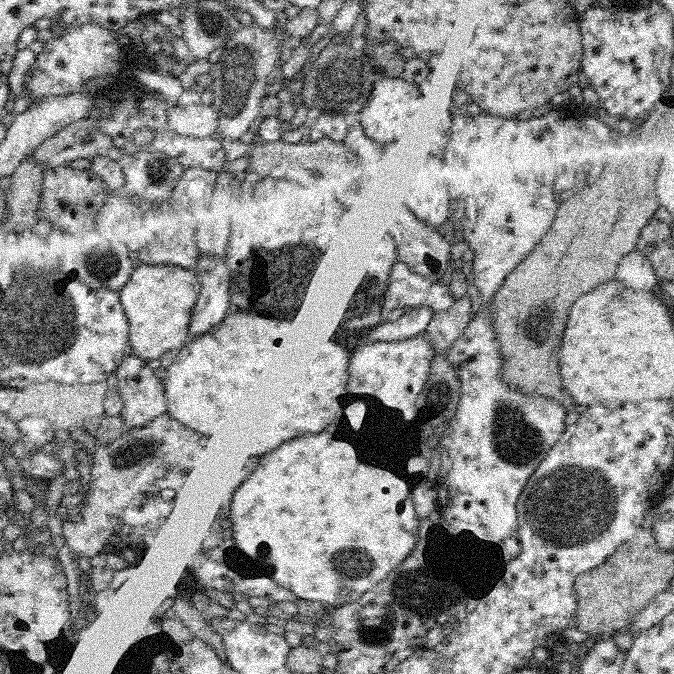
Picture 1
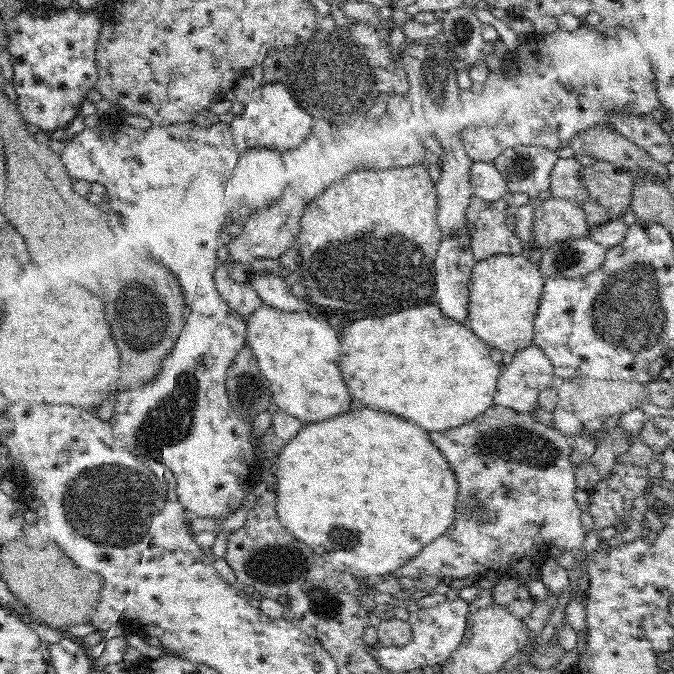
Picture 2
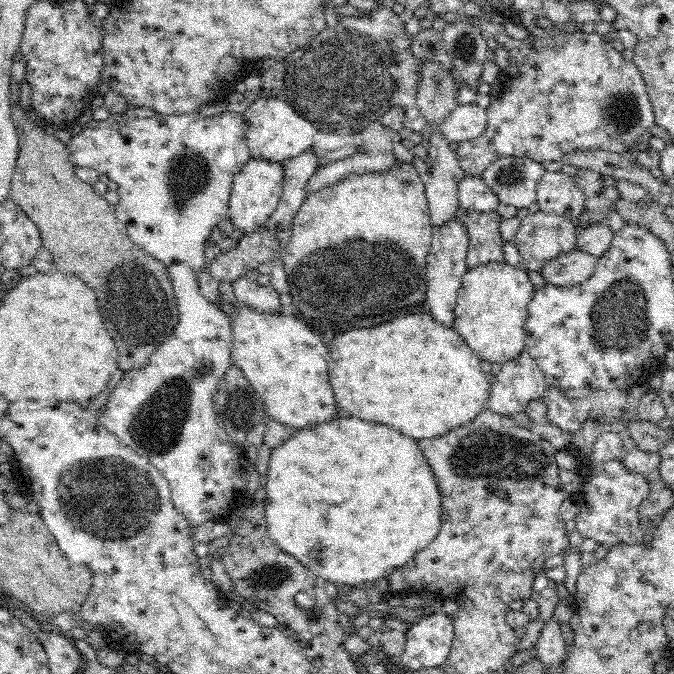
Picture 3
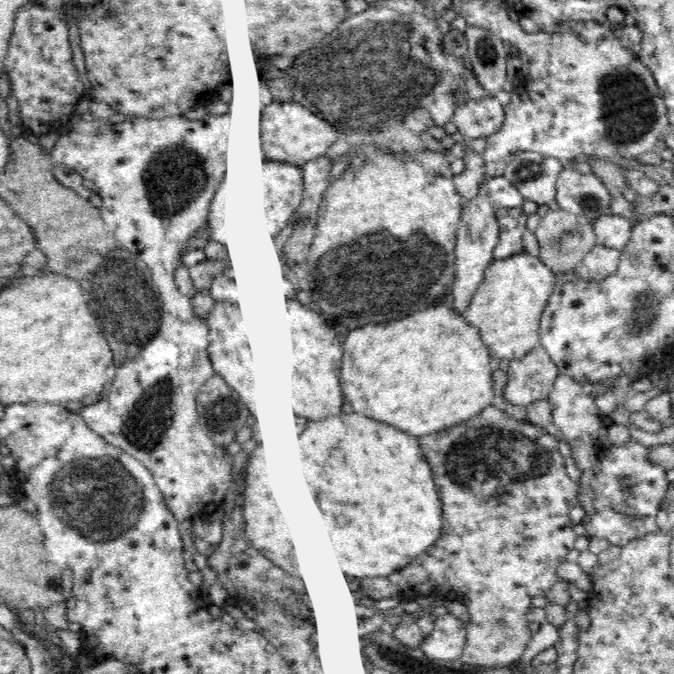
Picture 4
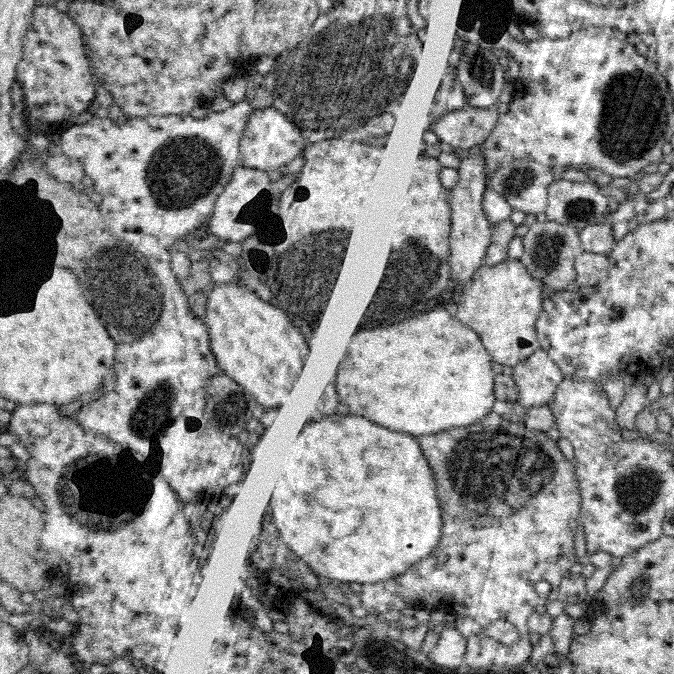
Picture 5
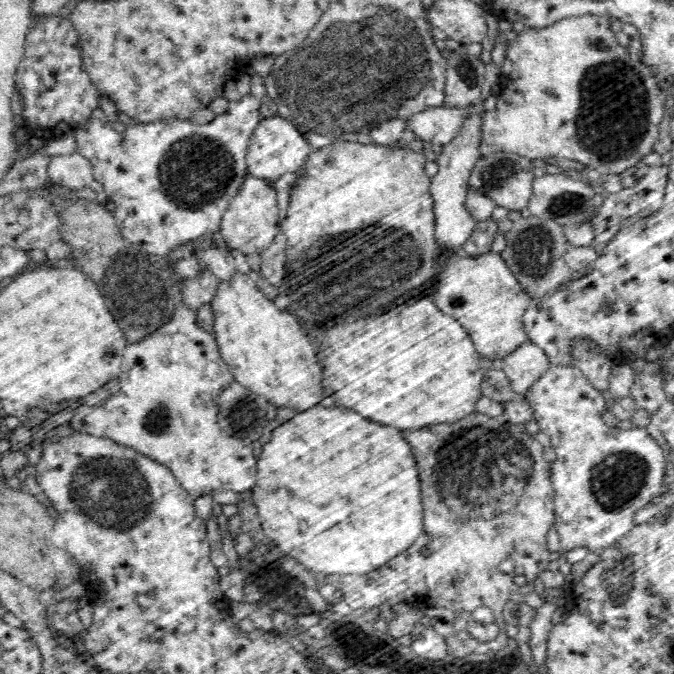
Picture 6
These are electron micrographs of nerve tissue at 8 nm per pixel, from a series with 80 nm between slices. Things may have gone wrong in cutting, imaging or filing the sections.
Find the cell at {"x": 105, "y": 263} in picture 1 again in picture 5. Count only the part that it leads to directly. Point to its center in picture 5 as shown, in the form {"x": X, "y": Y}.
{"x": 591, "y": 268}

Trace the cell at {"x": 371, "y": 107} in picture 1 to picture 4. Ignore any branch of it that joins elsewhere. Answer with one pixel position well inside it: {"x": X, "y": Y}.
{"x": 293, "y": 136}

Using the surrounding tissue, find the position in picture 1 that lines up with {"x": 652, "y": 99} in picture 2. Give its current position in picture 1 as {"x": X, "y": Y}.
{"x": 20, "y": 99}

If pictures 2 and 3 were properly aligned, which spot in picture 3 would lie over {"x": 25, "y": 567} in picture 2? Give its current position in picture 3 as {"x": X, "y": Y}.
{"x": 21, "y": 561}

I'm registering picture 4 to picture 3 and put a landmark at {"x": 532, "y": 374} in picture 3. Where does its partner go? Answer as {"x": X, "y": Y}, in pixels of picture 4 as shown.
{"x": 543, "y": 372}

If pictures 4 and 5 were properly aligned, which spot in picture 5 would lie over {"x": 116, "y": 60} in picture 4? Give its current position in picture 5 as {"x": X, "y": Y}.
{"x": 128, "y": 56}

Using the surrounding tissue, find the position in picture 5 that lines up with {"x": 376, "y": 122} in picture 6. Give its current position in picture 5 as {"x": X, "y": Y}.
{"x": 367, "y": 119}

